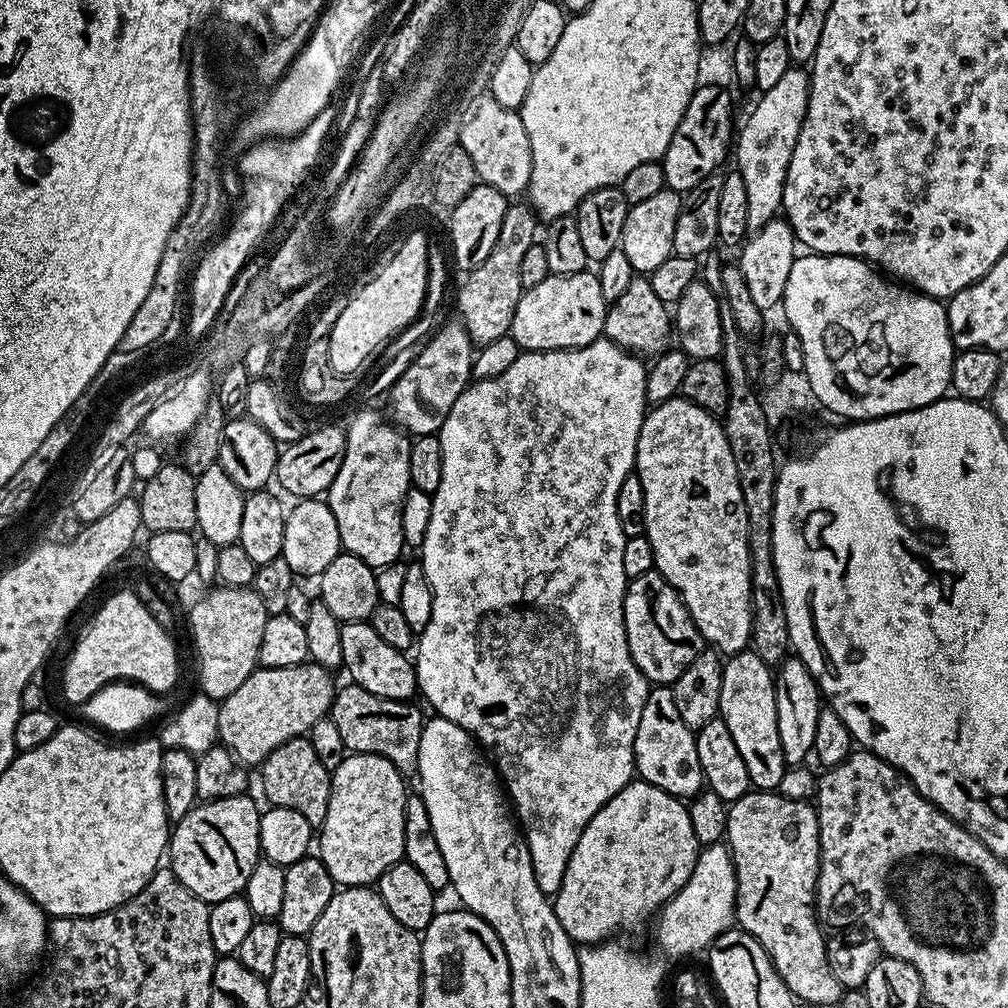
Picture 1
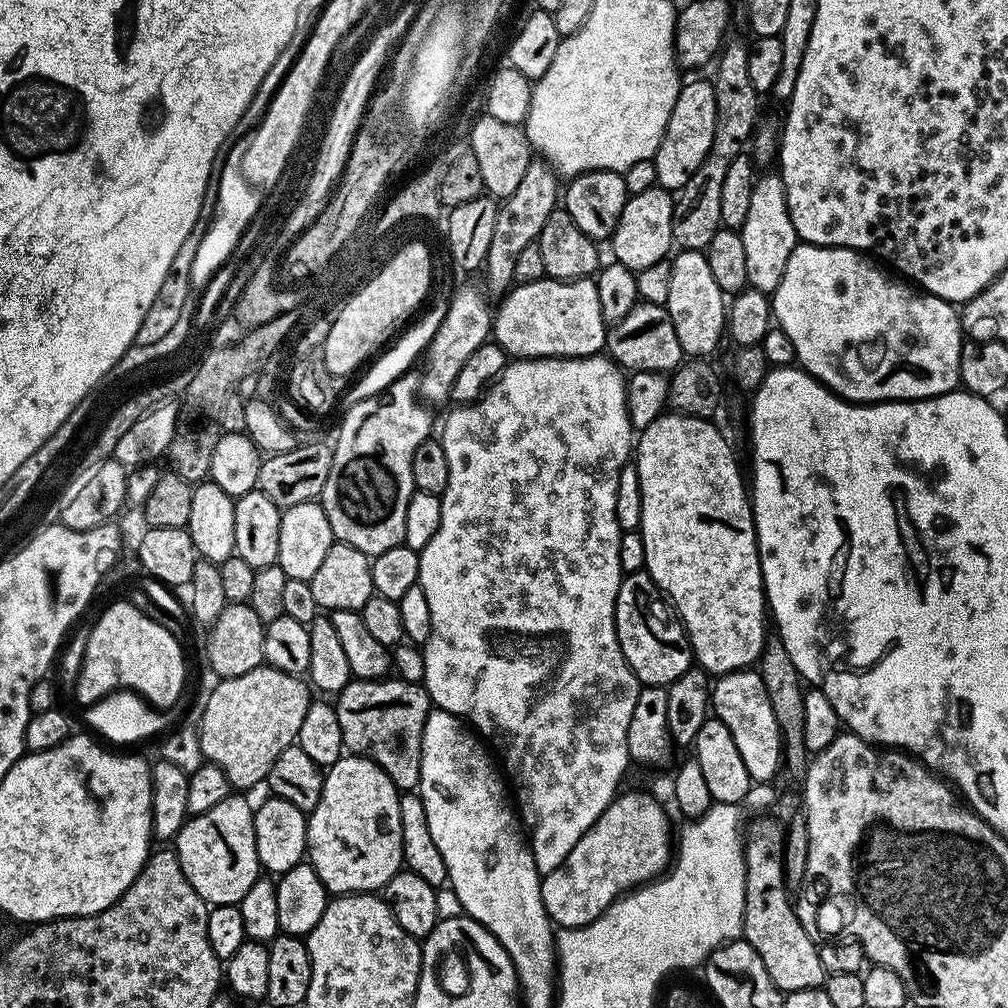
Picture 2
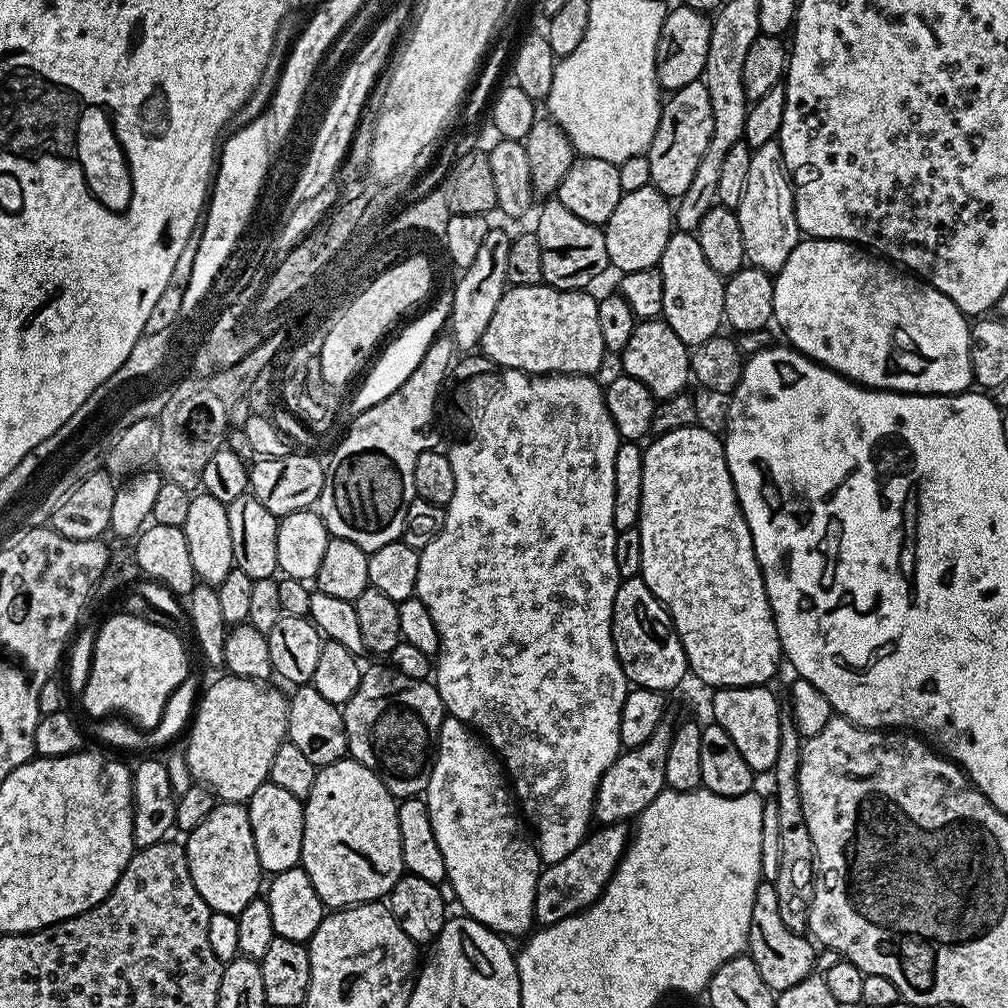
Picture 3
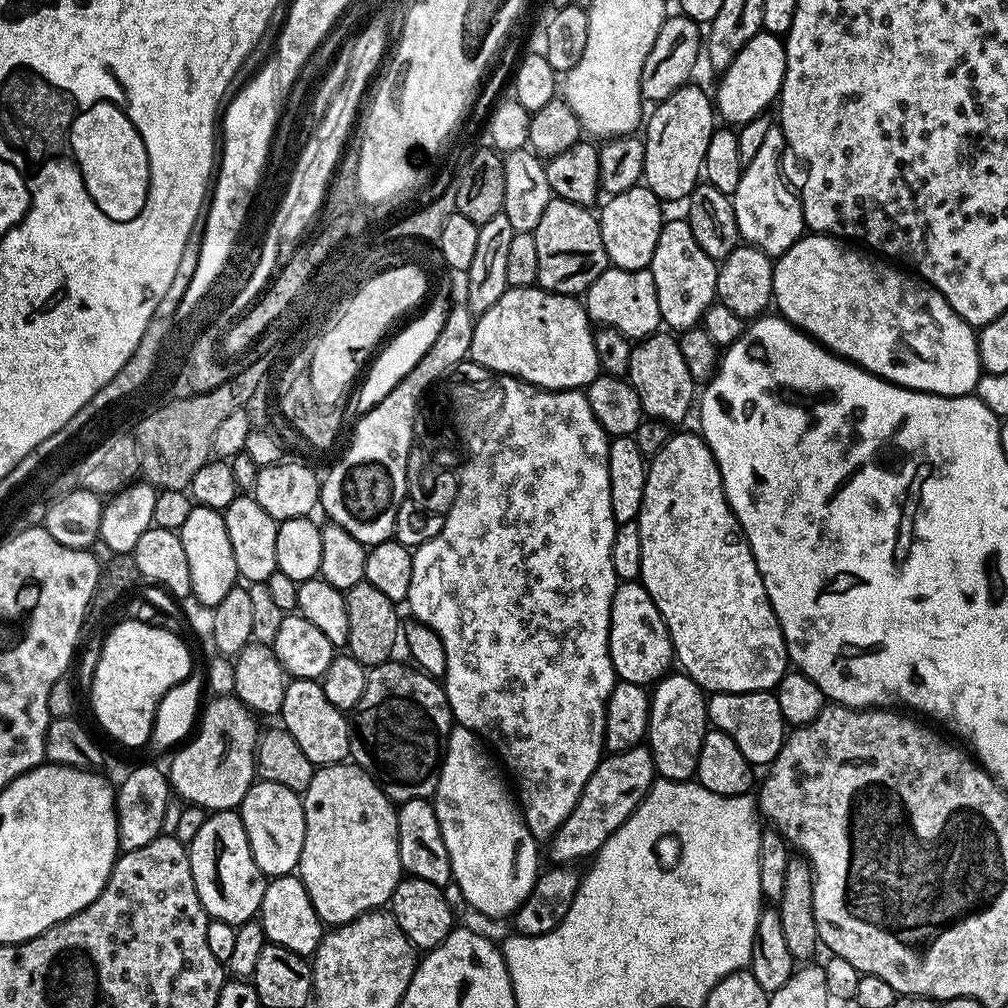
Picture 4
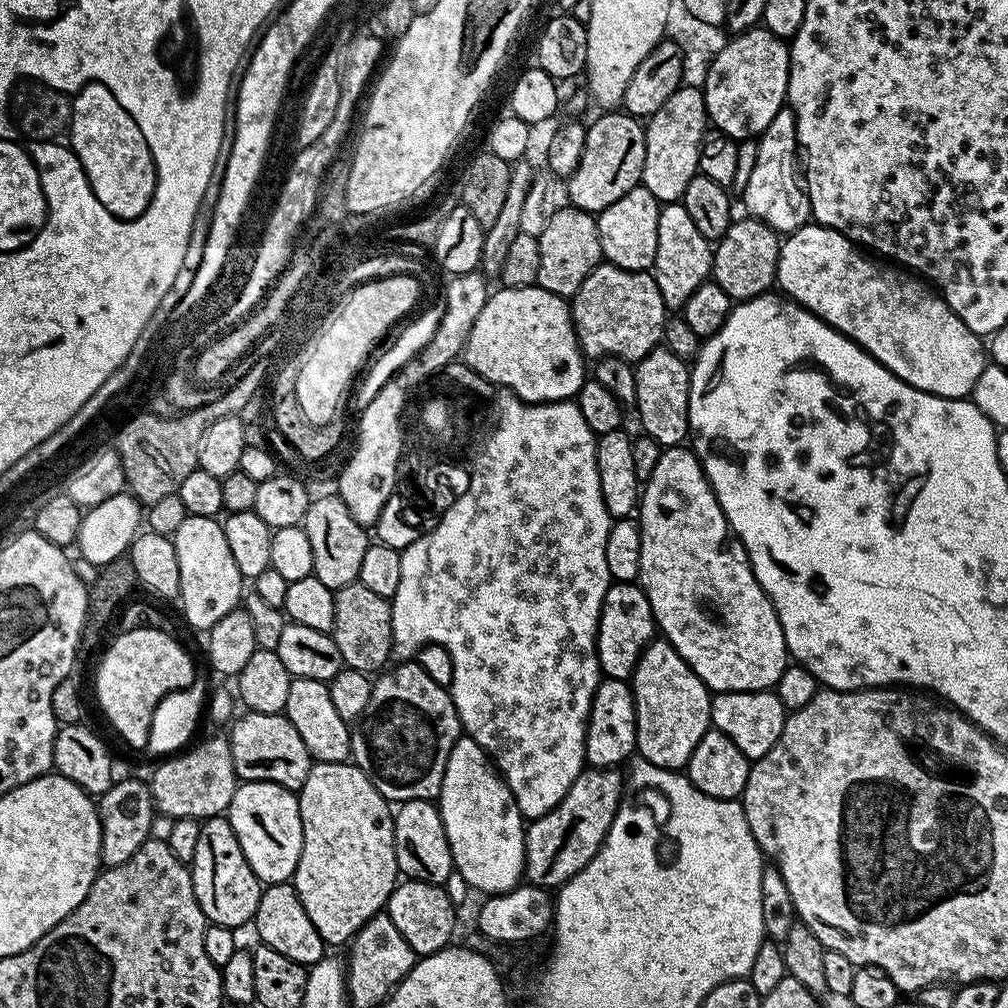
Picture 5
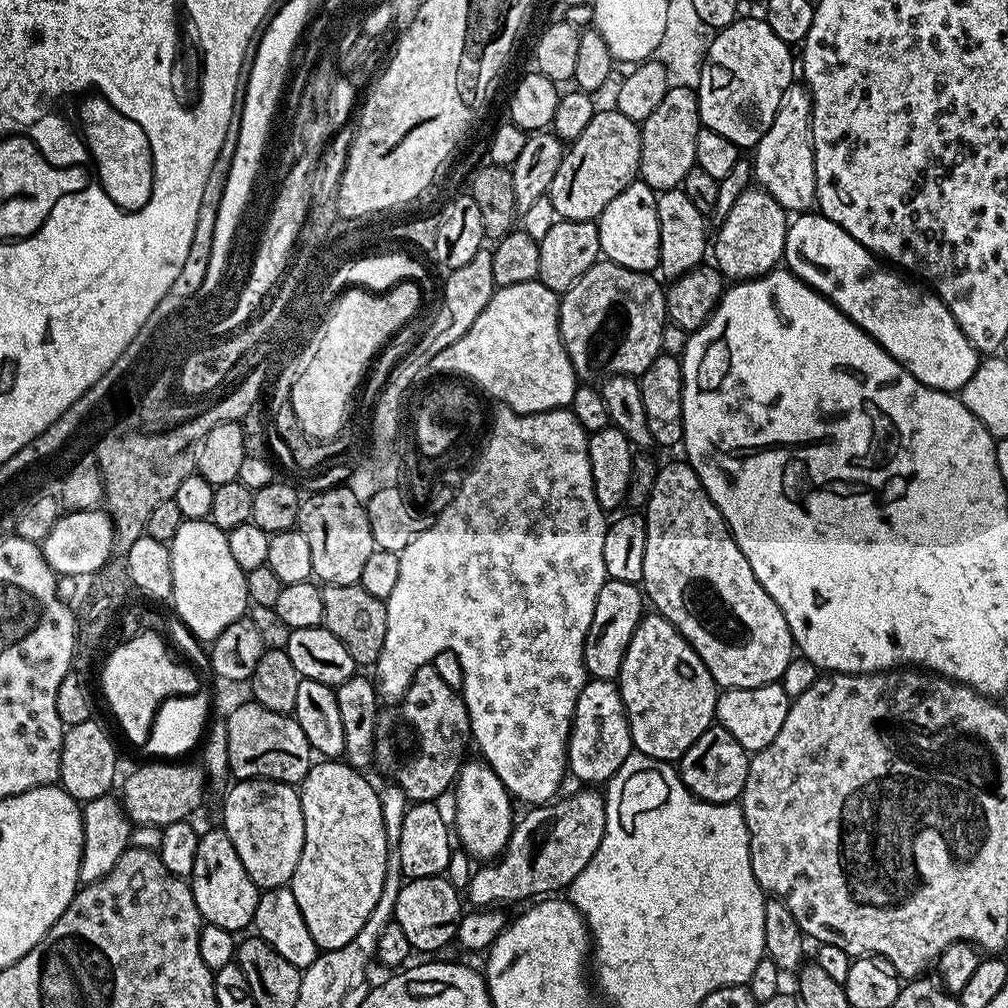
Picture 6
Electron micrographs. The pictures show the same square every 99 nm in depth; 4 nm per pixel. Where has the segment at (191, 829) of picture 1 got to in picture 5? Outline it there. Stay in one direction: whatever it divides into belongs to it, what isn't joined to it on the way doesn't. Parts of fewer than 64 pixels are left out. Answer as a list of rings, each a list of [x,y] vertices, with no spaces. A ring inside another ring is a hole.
[[[211,816],[201,823],[198,847],[194,850],[190,867],[198,906],[202,906],[204,917],[209,922],[221,924],[223,928],[240,930],[247,920],[249,923],[255,917],[262,882],[254,870],[250,870],[250,862],[246,862],[246,854],[242,854],[242,846],[238,846],[238,838],[227,818]]]

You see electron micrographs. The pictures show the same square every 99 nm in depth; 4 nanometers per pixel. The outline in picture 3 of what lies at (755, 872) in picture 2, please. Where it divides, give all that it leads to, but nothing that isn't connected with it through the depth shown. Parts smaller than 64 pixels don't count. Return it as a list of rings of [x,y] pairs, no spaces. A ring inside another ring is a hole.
[[[762,882],[754,894],[754,911],[750,913],[747,955],[752,957],[762,982],[779,994],[811,977],[816,967],[817,949],[812,949],[813,941],[807,935],[787,929],[778,914],[778,894],[772,882]]]

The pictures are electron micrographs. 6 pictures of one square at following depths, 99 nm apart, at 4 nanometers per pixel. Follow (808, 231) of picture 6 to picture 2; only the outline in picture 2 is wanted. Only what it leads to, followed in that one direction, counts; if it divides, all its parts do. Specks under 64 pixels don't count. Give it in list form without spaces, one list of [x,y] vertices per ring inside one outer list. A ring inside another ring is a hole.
[[[797,243],[796,249],[790,254],[790,262],[786,262],[786,274],[782,274],[782,282],[778,282],[775,292],[771,293],[770,303],[775,323],[793,343],[799,367],[809,372],[830,391],[853,404],[878,404],[890,400],[929,400],[931,396],[953,391],[960,384],[962,329],[957,309],[942,298],[921,294],[915,287],[899,279],[891,280],[878,265],[871,264],[868,260],[871,259],[865,253],[857,252],[855,248],[827,248],[817,244]]]

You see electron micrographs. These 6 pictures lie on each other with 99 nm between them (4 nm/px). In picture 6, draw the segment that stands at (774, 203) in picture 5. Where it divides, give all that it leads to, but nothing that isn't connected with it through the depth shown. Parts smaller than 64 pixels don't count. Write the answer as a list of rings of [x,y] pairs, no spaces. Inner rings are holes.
[[[793,82],[782,94],[782,102],[778,106],[778,114],[774,114],[774,122],[762,134],[756,143],[754,155],[751,157],[752,175],[755,183],[767,191],[778,205],[788,214],[803,214],[816,204],[816,163],[812,149],[812,95],[803,83]]]

